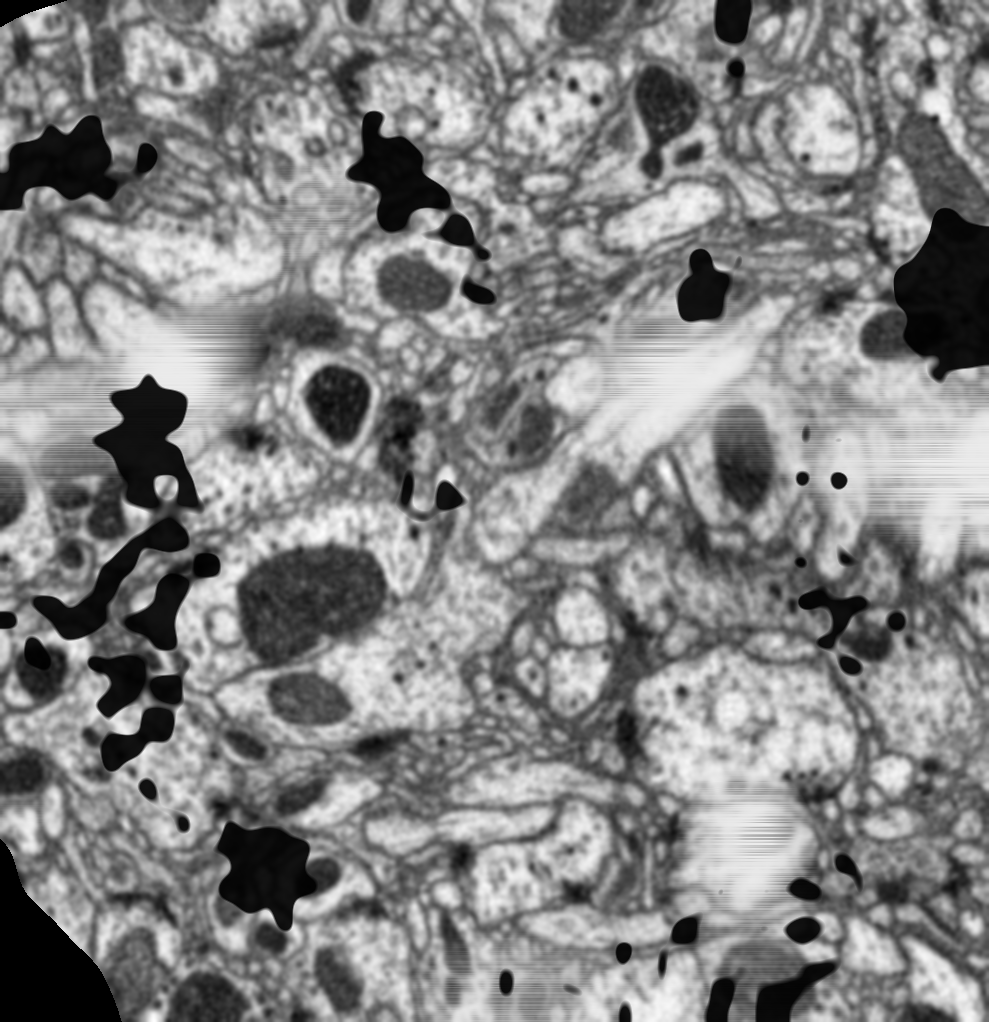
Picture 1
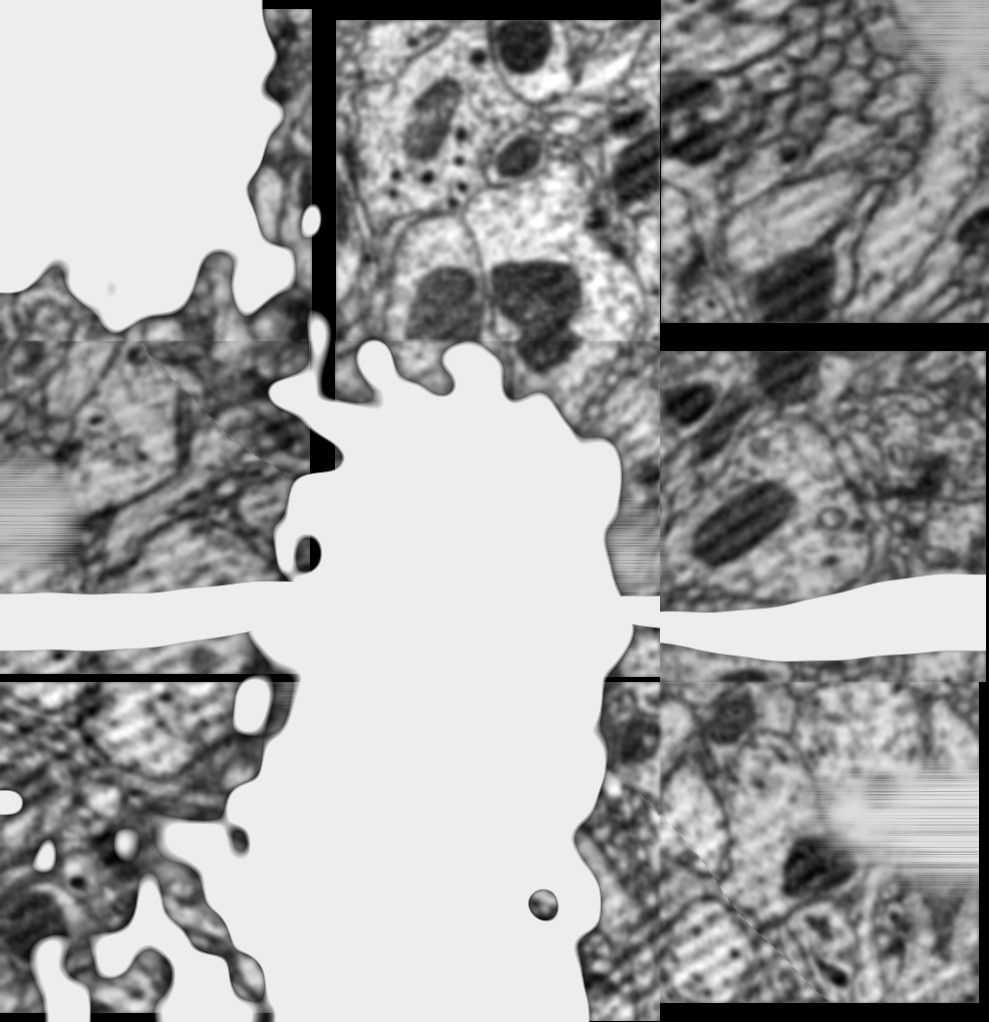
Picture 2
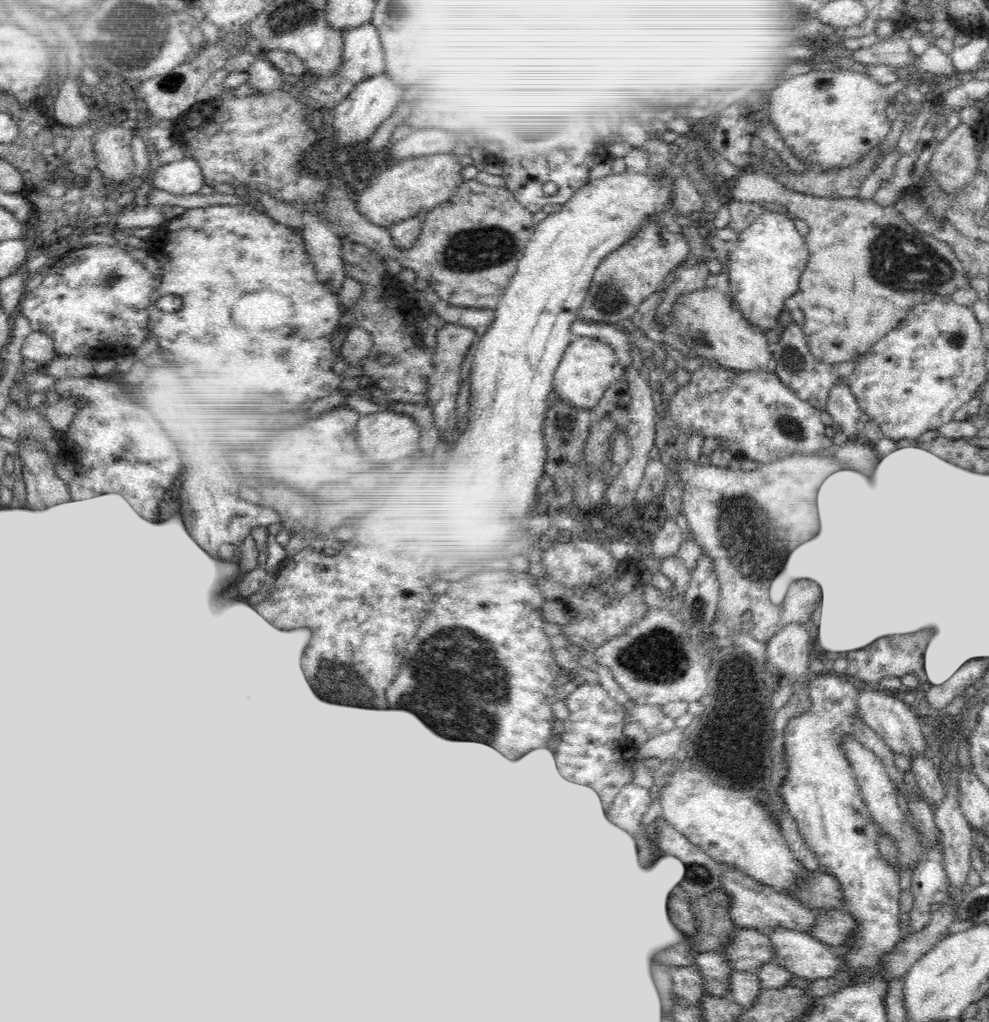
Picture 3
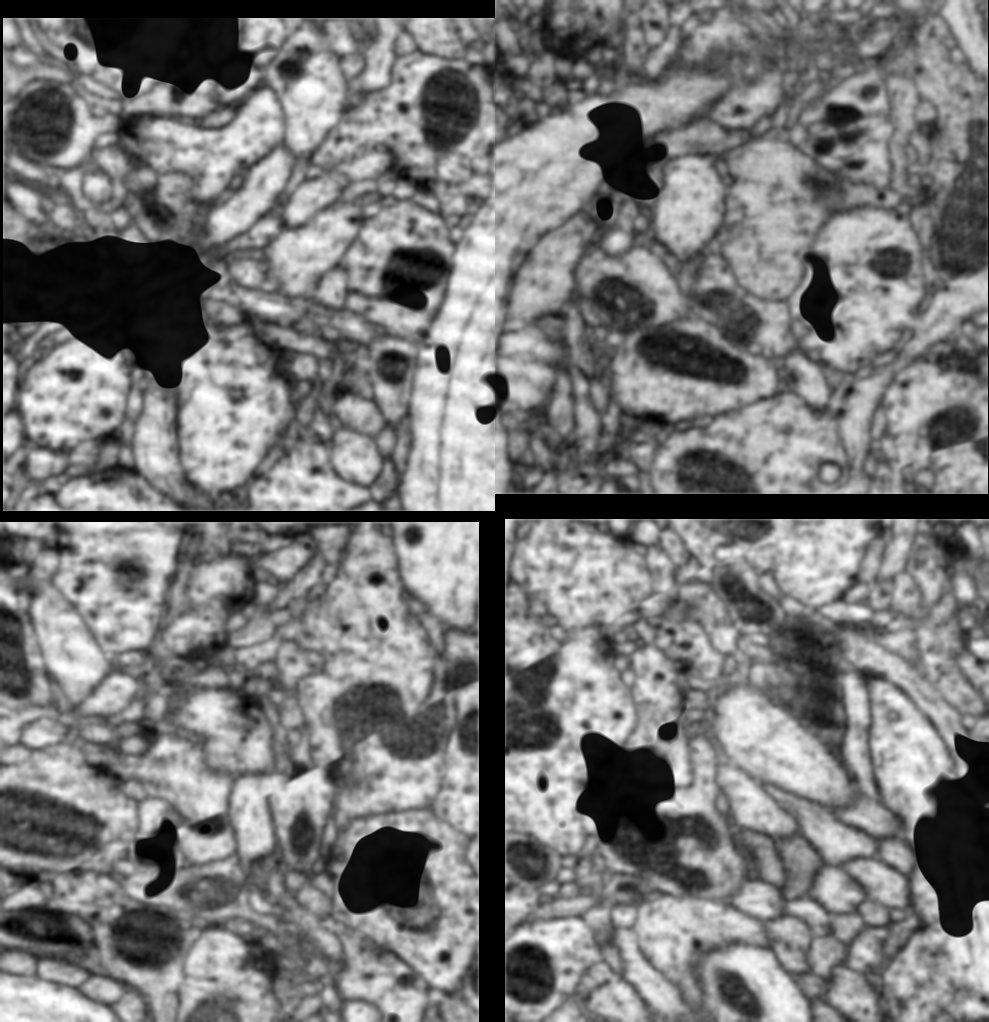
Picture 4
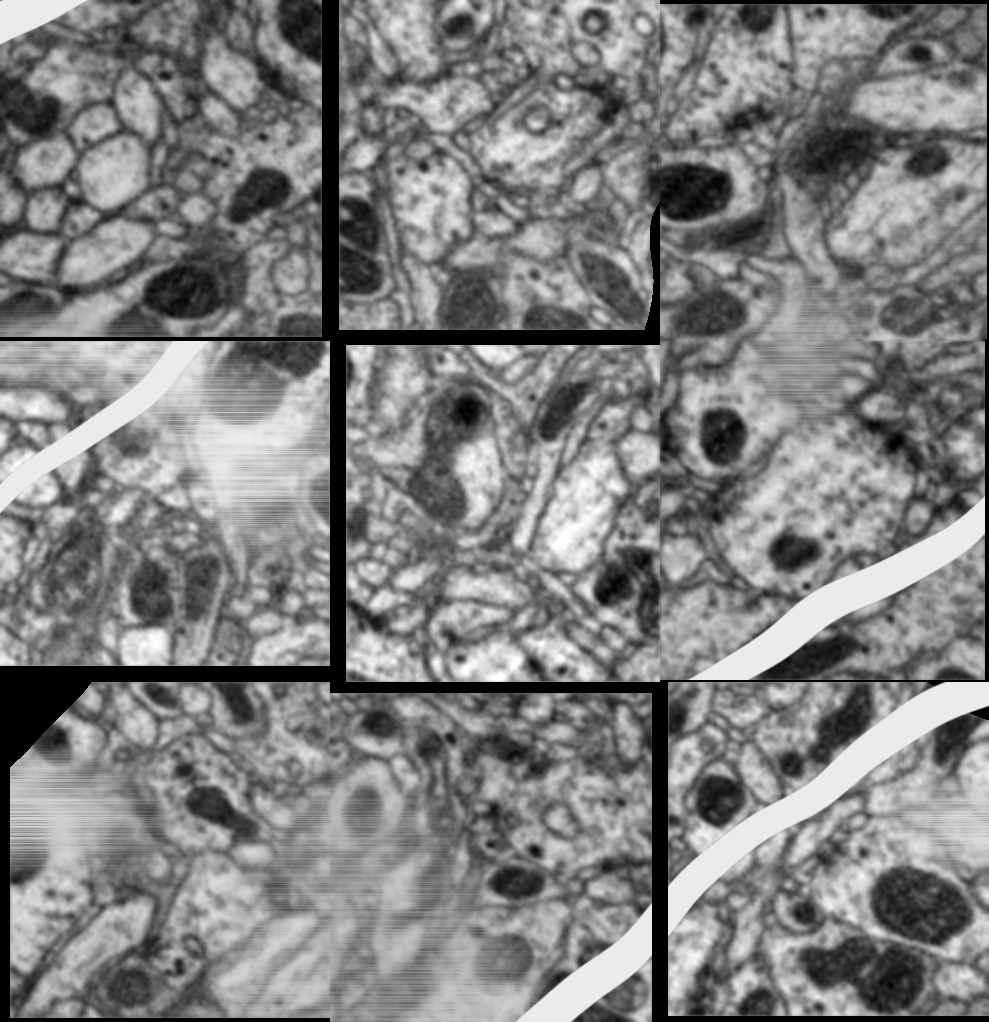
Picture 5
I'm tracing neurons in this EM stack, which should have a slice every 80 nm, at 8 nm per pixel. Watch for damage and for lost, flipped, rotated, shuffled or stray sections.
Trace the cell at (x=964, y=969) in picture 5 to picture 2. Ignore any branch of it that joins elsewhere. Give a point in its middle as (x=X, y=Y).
(x=775, y=74)

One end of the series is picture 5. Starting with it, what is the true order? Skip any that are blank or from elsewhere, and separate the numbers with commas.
5, 1, 3, 2, 4

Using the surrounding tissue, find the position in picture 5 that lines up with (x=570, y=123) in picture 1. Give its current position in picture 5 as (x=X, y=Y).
(x=413, y=207)

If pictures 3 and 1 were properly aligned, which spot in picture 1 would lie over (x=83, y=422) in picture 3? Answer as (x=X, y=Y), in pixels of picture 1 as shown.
(x=607, y=873)

